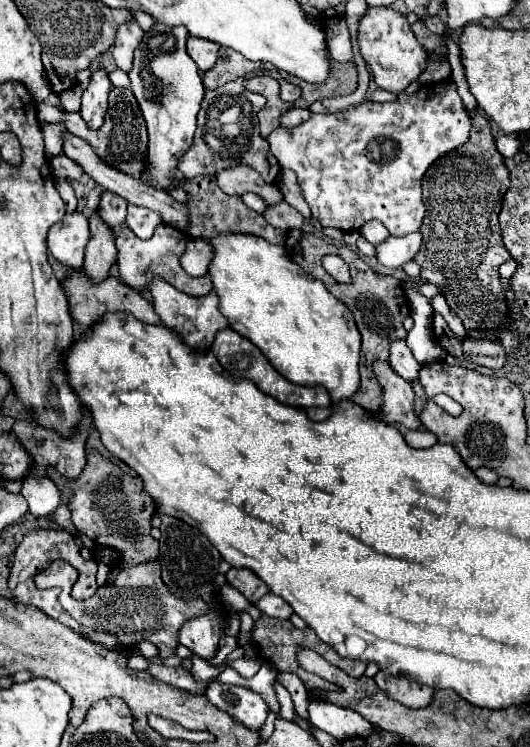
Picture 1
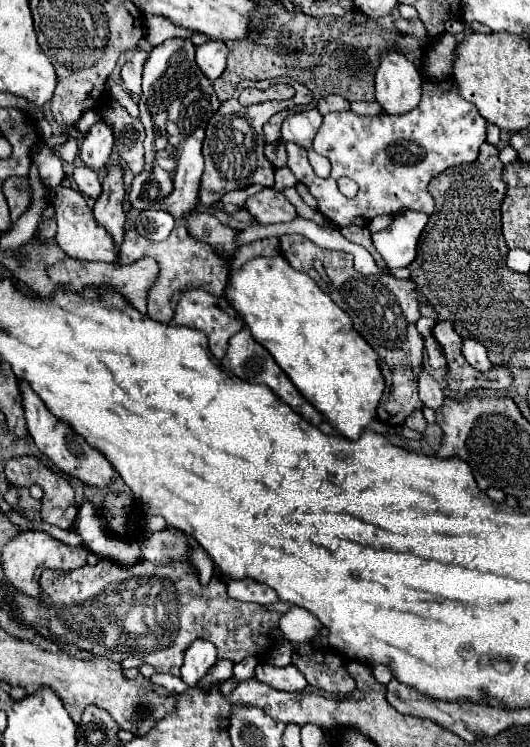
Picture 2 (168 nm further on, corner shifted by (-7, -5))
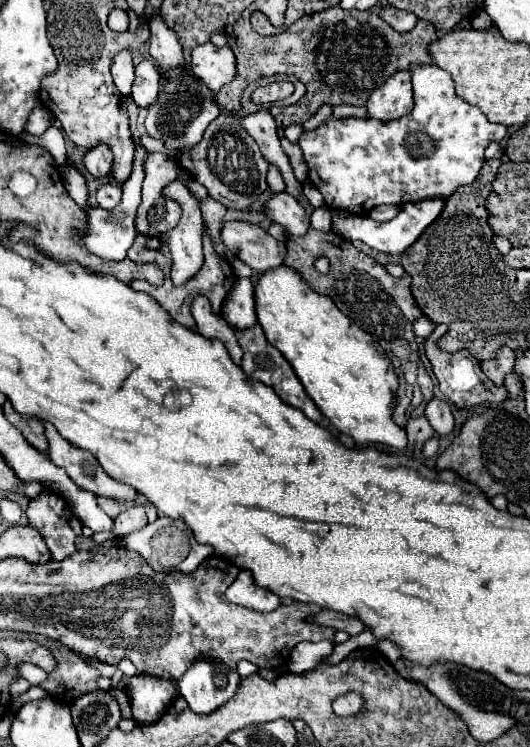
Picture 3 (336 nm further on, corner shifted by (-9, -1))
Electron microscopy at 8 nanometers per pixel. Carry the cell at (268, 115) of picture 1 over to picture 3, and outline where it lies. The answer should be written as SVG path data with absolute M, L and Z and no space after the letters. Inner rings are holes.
M247 8L241 18L233 24L231 34L227 36L233 54L237 56L237 78L231 86L225 86L217 94L217 102L227 110L241 110L241 92L247 88L247 82L259 80L263 76L275 74L293 74L297 76L307 92L301 98L301 104L271 108L271 116L275 118L279 128L287 128L291 124L303 124L323 104L339 106L365 106L371 92L383 84L383 78L391 78L399 70L407 70L411 62L431 64L431 54L427 50L429 42L437 40L435 26L425 20L417 20L411 32L393 30L381 16L371 10L341 10L329 8L319 14L307 14L307 18L299 18L291 28L275 36L255 34ZM247 14L247 18L243 18ZM329 26L329 28L327 28ZM333 26L333 28L331 28Z

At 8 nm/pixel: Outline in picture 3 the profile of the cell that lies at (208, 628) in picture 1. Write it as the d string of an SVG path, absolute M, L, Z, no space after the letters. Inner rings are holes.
M201 660L199 664L193 664L191 670L187 670L187 674L177 682L179 686L179 694L187 700L189 708L195 714L211 714L217 708L221 708L223 704L227 704L241 682L241 676L237 672L229 672L229 684L225 690L215 690L213 682L213 666L207 660Z

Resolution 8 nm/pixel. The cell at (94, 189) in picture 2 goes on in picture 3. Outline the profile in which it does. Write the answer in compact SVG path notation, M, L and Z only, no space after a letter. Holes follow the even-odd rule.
M103 184L97 190L97 206L103 210L113 210L121 202L121 194L123 194L121 186Z

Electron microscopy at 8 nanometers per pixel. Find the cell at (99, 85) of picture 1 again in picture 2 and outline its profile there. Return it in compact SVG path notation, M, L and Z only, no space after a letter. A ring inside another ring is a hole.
M97 120L85 134L85 140L79 148L79 156L85 162L85 166L101 168L109 160L111 148L113 148L111 126L105 120Z

